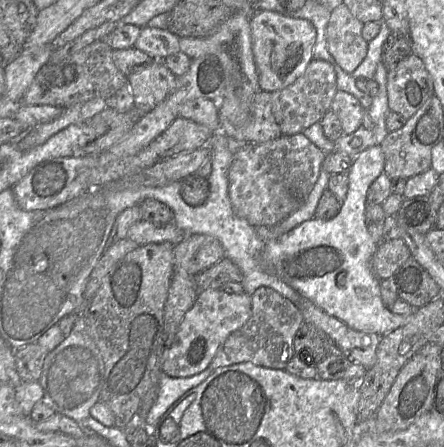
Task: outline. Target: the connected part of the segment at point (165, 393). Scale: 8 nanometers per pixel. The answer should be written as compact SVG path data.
M206 368L201 373L191 377L170 377L162 374L158 383L157 399L144 418L143 425L151 431L180 397L188 390L201 384L212 372L210 368Z

